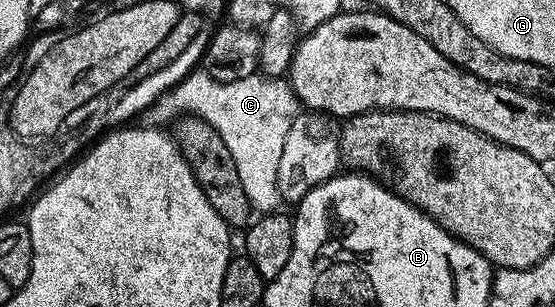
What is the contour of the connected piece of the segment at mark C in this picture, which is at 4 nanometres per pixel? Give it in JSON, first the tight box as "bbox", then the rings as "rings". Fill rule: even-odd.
{"bbox":[140,69,302,213],"rings":[[[202,69],[193,71],[177,86],[160,94],[147,109],[141,112],[140,120],[142,120],[141,124],[146,127],[166,127],[182,114],[203,118],[222,137],[222,141],[232,155],[244,194],[246,194],[251,208],[258,213],[267,213],[277,210],[282,201],[278,189],[281,152],[284,151],[288,131],[301,109],[302,104],[290,87],[287,78],[266,77],[257,73],[230,83],[220,83]]]}

